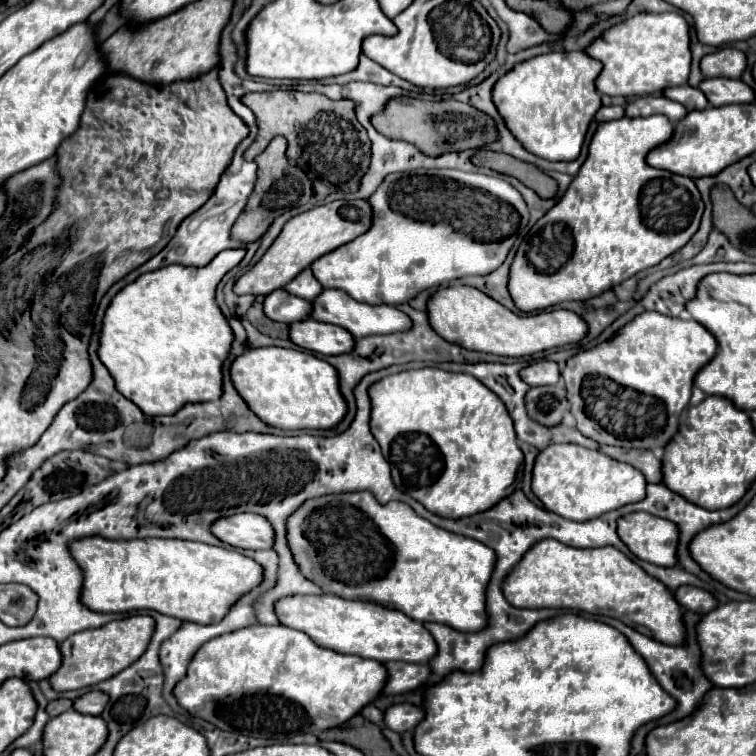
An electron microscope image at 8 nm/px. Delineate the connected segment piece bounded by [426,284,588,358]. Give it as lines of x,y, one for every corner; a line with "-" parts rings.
446,286
436,290
426,306
426,314
434,332
438,332
444,340
450,340
462,348
478,350
486,354
498,356
530,356
542,350
558,348
564,344
576,344
586,336
586,322
570,312
570,310
552,310
538,314
514,314
478,288
472,286

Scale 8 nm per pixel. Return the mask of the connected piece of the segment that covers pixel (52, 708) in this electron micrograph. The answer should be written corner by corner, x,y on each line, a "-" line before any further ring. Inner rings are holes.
60,698
60,700
52,700
52,702
48,702
46,712
48,712
50,718
54,718
54,716
66,712
68,708
72,708
72,700
68,700
68,698

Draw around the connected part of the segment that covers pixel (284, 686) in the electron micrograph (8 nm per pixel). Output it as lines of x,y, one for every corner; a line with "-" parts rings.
262,626
234,630
202,644
186,670
186,676
174,686
178,704
192,716
198,716
220,730
240,732
256,738
290,738
294,734
314,734
344,724
362,706
370,704
386,682
386,670
380,662
354,654
340,654
314,644
308,636
288,626

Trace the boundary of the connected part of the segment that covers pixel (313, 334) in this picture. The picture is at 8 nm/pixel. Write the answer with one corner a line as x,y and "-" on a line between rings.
300,320
290,324
290,340
310,352
318,352
324,356
350,352
354,346
352,336
334,324
324,324
316,320

